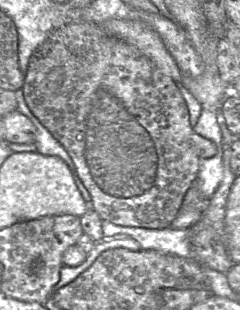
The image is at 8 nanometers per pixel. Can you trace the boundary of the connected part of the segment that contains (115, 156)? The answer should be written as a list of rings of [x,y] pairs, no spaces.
[[[72,21],[53,30],[30,57],[22,90],[30,111],[71,157],[79,179],[91,196],[91,208],[102,220],[116,225],[150,229],[170,227],[182,206],[187,191],[194,185],[200,164],[204,159],[212,157],[217,152],[216,145],[197,134],[191,126],[189,110],[177,83],[159,71],[136,47],[107,35],[100,25],[92,22]]]

